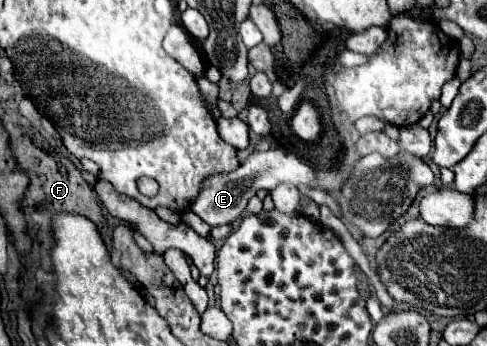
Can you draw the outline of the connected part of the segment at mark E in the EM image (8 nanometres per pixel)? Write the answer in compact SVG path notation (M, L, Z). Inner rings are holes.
M255 151L235 171L215 173L215 175L207 177L203 181L199 197L191 205L191 211L197 213L211 227L227 225L243 215L247 201L253 197L253 193L257 193L257 189L271 191L279 183L293 183L293 185L307 183L307 185L319 187L317 179L315 179L315 171L307 163L297 159L293 153L289 153L289 151Z

